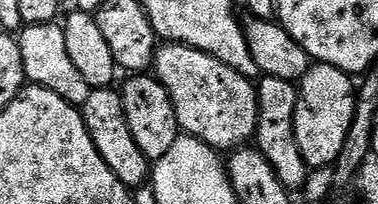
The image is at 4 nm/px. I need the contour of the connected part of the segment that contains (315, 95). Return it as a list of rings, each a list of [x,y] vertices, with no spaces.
[[[312,63],[303,79],[298,81],[299,101],[295,111],[295,137],[297,146],[305,158],[308,169],[330,168],[341,154],[341,146],[345,146],[345,138],[349,134],[349,126],[355,117],[356,85],[351,85],[352,77],[348,73],[337,70],[328,64]]]

